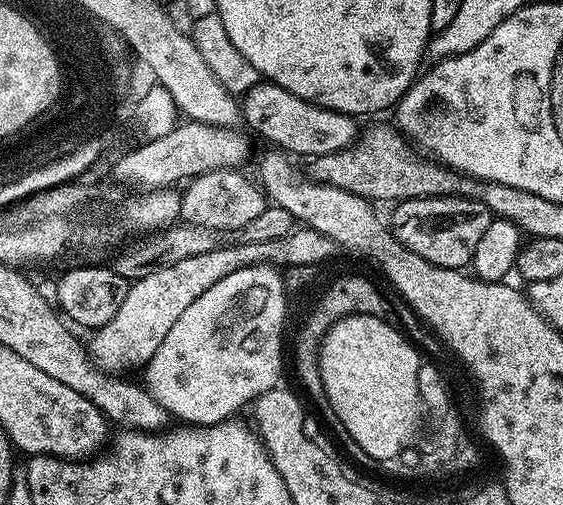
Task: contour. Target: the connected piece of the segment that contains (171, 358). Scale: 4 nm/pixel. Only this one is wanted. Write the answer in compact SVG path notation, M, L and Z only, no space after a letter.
M223 276L202 298L194 298L185 312L178 317L178 322L170 326L170 334L162 338L162 346L154 350L154 354L142 369L143 387L158 401L169 417L186 420L190 426L207 426L223 424L244 403L255 401L266 390L277 387L281 383L280 375L284 372L284 342L286 334L272 332L272 336L264 336L260 328L252 328L252 324L236 324L232 316L228 316L228 288L234 283L232 276Z

